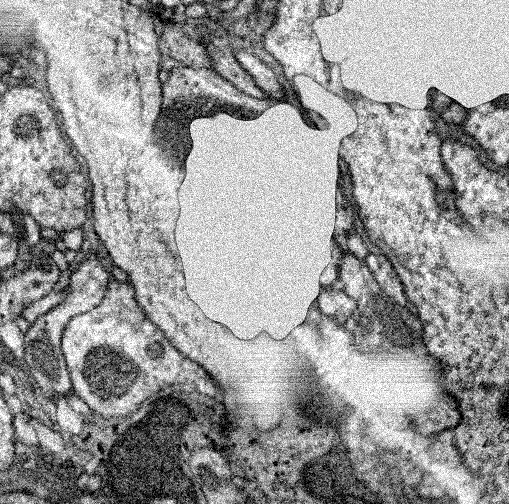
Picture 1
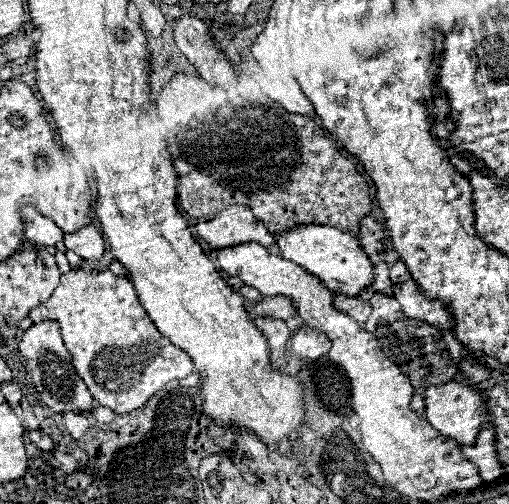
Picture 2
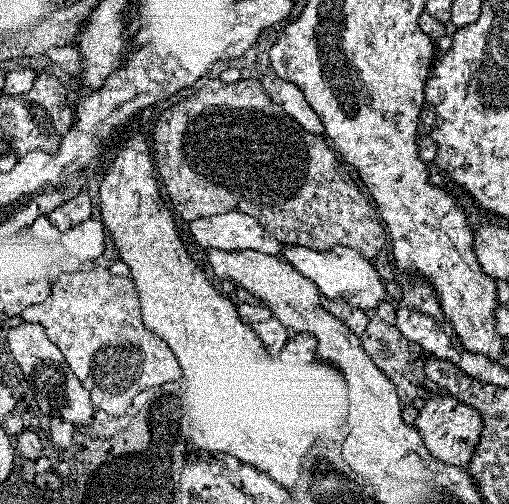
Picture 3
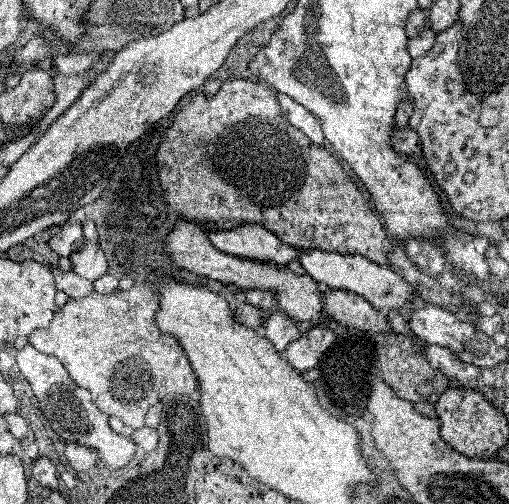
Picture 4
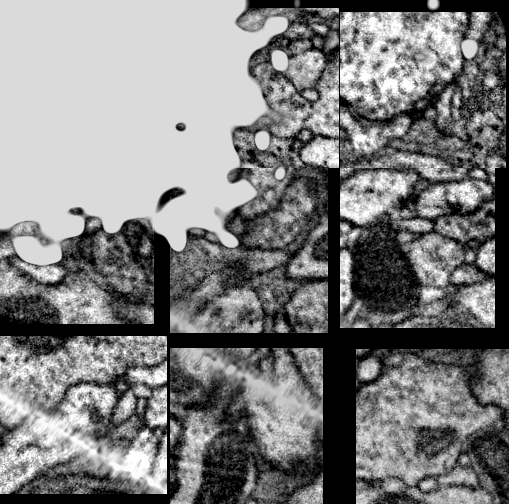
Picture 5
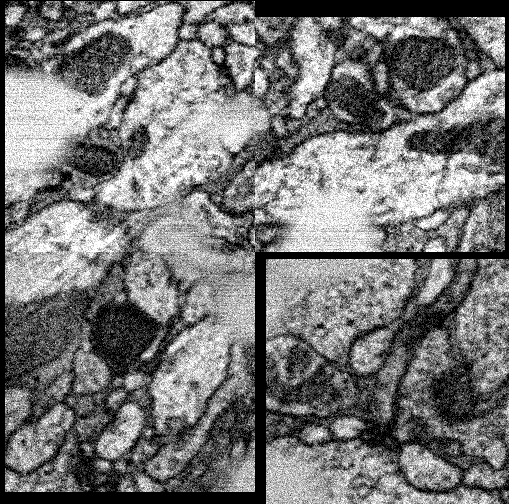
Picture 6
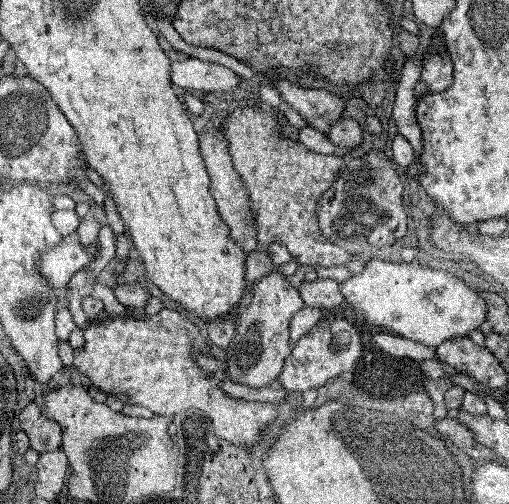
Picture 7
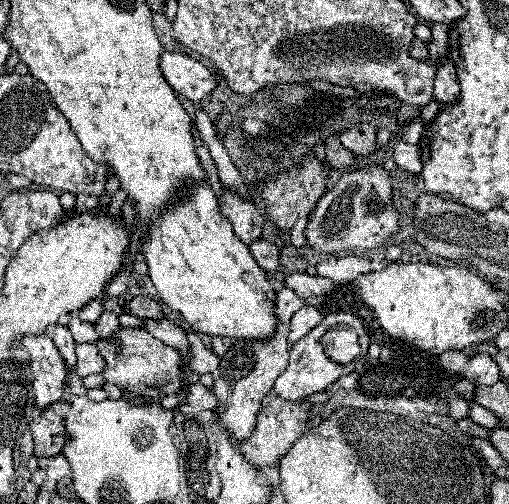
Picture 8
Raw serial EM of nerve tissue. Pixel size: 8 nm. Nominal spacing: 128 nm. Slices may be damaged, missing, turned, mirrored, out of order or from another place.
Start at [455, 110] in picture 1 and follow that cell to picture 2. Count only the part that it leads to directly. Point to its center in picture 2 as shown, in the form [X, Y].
[442, 130]

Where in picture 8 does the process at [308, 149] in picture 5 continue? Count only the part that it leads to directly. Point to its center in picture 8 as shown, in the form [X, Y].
[111, 443]

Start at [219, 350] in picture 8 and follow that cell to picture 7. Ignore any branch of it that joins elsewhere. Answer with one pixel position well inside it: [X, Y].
[222, 332]

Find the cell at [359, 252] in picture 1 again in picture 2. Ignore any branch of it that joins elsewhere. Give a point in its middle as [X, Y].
[382, 284]

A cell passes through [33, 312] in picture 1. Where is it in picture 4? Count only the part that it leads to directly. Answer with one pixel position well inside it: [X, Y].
[111, 345]

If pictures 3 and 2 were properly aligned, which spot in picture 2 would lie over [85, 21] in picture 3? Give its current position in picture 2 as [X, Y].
[65, 34]

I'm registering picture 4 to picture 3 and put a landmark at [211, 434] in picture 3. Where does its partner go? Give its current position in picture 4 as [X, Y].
[222, 436]

